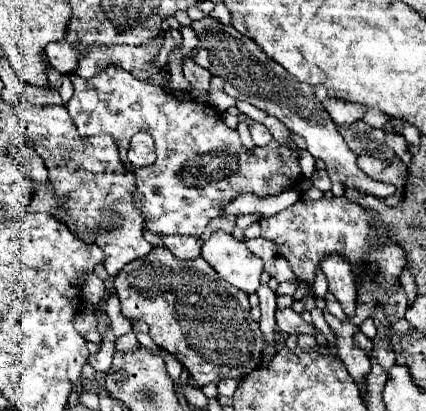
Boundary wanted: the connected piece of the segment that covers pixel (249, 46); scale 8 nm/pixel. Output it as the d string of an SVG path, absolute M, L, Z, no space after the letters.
M211 16L193 20L191 28L199 38L199 46L209 52L211 72L237 90L233 92L237 100L249 102L265 110L267 114L279 118L291 132L305 138L307 152L311 152L315 158L321 158L327 166L325 170L329 172L331 178L333 196L343 196L347 188L353 188L359 192L373 194L377 198L387 198L397 190L391 184L371 180L365 172L357 168L357 154L353 154L345 144L345 140L339 136L335 122L315 98L313 88L309 84L299 82L295 76L289 76L285 68L281 68L281 64L277 64L275 60L269 60L261 50L261 46L255 44L255 40L249 40L249 36L241 36L241 32L237 32L231 24L221 24L217 18Z

